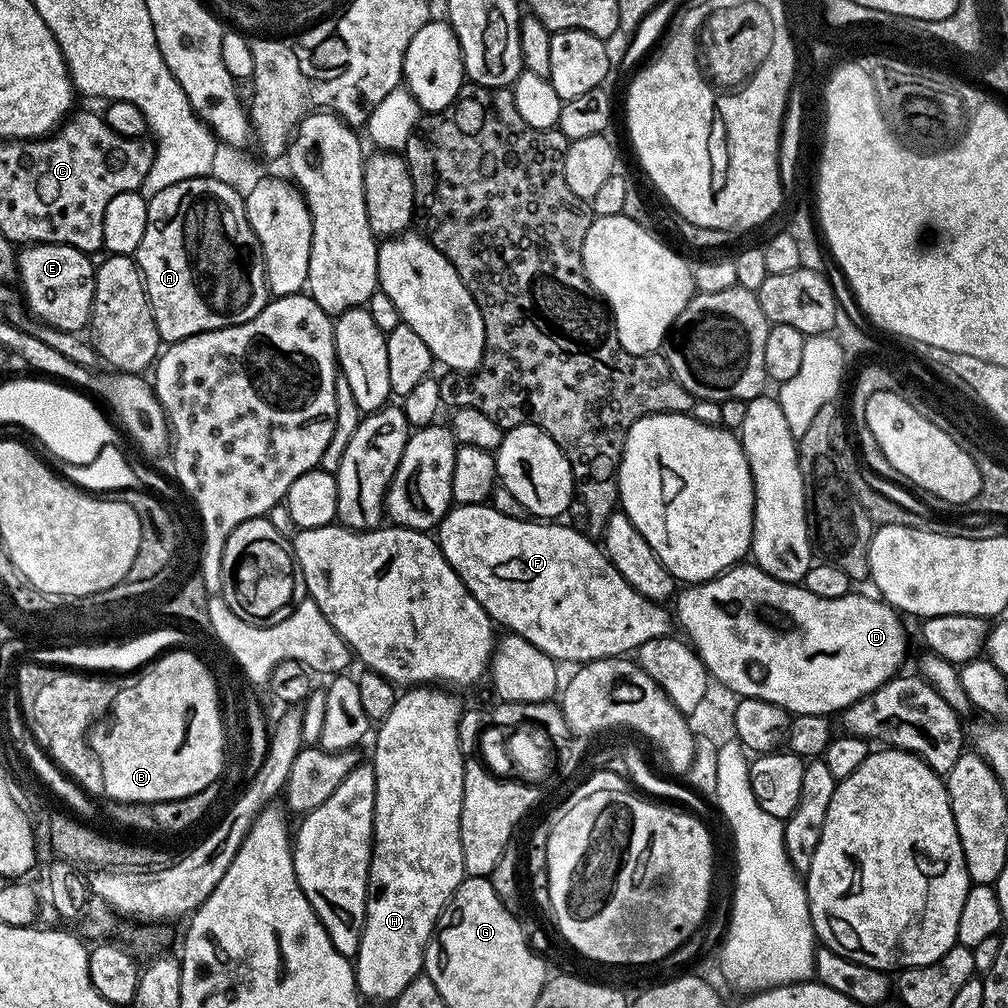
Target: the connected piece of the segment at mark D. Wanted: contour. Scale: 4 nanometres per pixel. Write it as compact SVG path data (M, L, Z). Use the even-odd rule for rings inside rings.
M741 562L713 580L681 587L674 600L674 620L679 631L681 628L685 632L687 643L702 658L709 677L737 692L737 697L765 700L785 708L792 716L828 716L843 712L858 698L892 679L903 669L900 667L908 652L901 613L875 595L856 595L818 598L818 594L810 594L800 584L787 584L766 574L755 562Z

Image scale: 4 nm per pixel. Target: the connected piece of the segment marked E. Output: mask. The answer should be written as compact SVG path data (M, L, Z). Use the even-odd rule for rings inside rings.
M29 244L18 252L18 281L24 291L24 300L33 312L35 319L42 324L56 327L58 330L79 333L89 327L94 302L94 286L96 285L96 268L90 266L87 252L65 244Z

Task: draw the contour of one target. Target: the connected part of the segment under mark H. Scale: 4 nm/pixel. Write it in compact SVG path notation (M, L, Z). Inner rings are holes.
M412 686L401 691L394 702L394 710L386 719L379 721L376 732L376 749L372 752L370 763L374 770L376 785L374 786L374 810L372 811L372 861L368 871L368 905L364 911L364 929L360 935L360 945L354 957L356 974L356 991L365 1001L388 1000L394 1002L410 986L413 978L424 972L424 952L428 948L428 939L436 928L436 920L448 905L448 899L458 890L458 886L466 879L462 862L462 834L460 819L462 818L462 794L464 793L464 761L466 754L460 749L458 742L458 726L462 715L460 700L451 696L451 691L440 686Z

